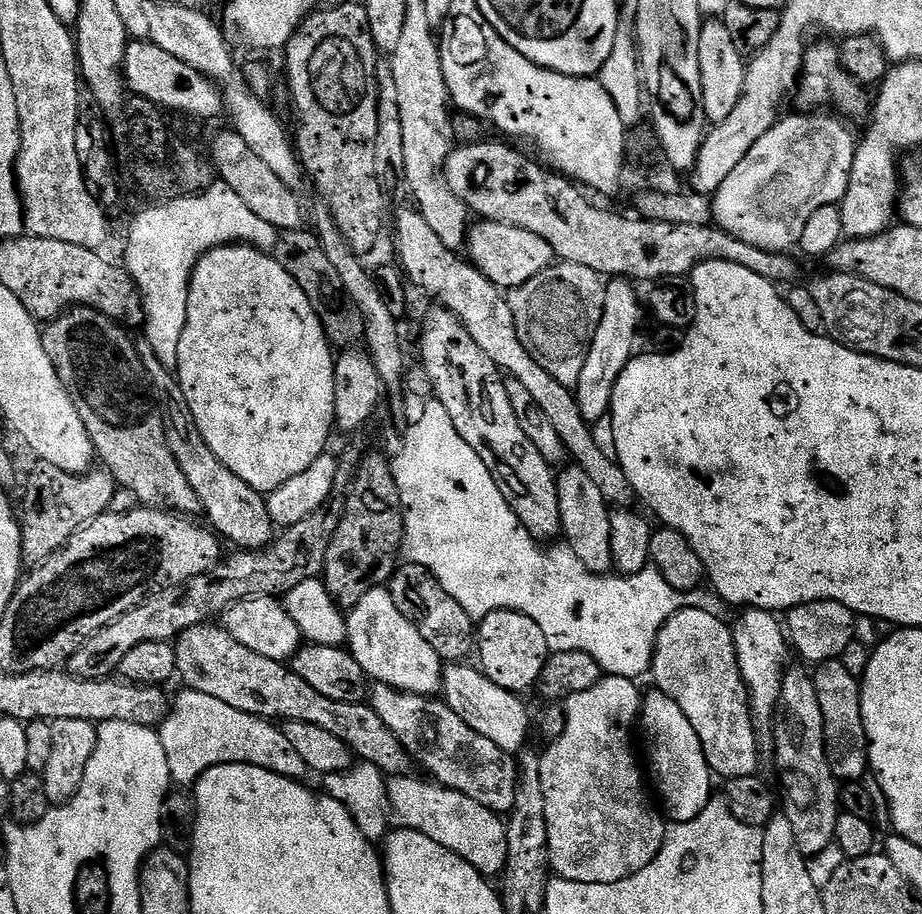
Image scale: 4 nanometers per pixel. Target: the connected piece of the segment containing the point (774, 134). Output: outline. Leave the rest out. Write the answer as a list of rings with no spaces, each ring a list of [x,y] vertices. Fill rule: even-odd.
[[[824,110],[796,115],[800,116],[785,115],[777,119],[776,125],[750,146],[750,152],[734,166],[730,178],[726,178],[711,197],[715,227],[767,252],[787,253],[792,250],[788,248],[795,249],[802,238],[802,230],[806,230],[806,222],[810,222],[810,214],[827,204],[839,205],[844,199],[854,166],[858,140],[855,135],[852,137],[851,130],[844,125],[847,123],[839,115]]]

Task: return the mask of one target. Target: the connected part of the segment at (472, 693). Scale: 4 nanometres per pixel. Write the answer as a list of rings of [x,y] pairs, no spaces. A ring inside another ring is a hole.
[[[452,662],[445,667],[442,696],[446,703],[482,738],[490,738],[494,746],[498,746],[509,754],[516,754],[525,747],[528,740],[528,708],[521,697],[510,690],[502,690],[490,678],[486,678],[479,667],[468,662]]]

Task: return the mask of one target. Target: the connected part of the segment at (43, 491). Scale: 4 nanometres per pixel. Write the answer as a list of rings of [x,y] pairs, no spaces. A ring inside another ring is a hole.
[[[36,462],[29,470],[28,481],[24,484],[24,512],[22,508],[19,517],[25,565],[45,564],[80,527],[108,511],[118,485],[111,472],[96,471],[70,474],[43,462]]]

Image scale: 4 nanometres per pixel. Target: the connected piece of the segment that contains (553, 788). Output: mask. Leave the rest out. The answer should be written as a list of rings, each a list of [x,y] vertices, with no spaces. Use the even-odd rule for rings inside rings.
[[[605,675],[590,690],[582,690],[582,694],[574,694],[563,701],[564,713],[566,714],[566,730],[562,730],[562,738],[551,741],[547,745],[548,749],[543,749],[540,758],[540,781],[542,782],[542,798],[546,802],[546,830],[548,831],[548,863],[551,871],[559,879],[573,880],[583,884],[613,884],[627,876],[638,874],[662,850],[664,845],[664,833],[666,831],[666,820],[663,815],[656,813],[654,805],[648,801],[648,792],[644,789],[646,776],[642,771],[642,764],[636,761],[636,752],[632,749],[632,727],[637,727],[640,718],[640,705],[642,703],[642,688],[635,680],[627,680],[621,676]]]

